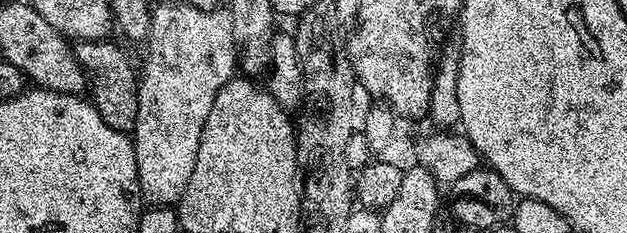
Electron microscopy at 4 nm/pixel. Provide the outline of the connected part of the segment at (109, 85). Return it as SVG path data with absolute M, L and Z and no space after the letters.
M86 39L75 44L76 60L84 71L87 90L92 90L90 102L97 113L110 125L125 133L135 132L138 121L138 71L128 55L108 39Z

